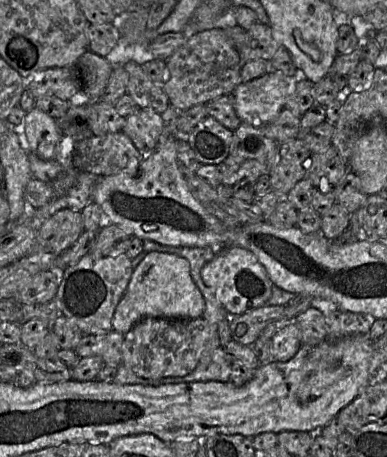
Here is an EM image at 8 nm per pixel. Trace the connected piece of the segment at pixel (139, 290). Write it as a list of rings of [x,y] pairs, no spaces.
[[[150,252],[133,270],[127,290],[115,309],[112,328],[125,335],[144,318],[196,319],[203,316],[204,310],[205,300],[192,279],[189,262],[174,254]]]

